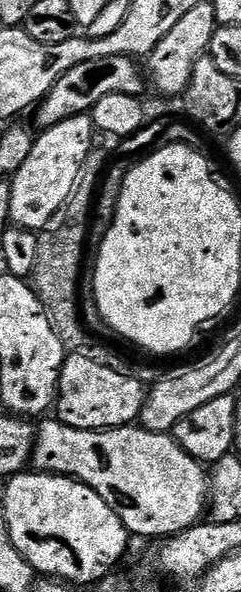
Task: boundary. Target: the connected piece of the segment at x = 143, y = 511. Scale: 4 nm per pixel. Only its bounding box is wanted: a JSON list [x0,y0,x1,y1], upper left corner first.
[31,416,209,540]

